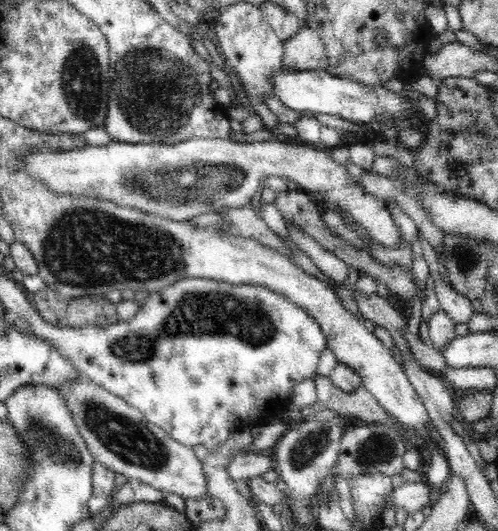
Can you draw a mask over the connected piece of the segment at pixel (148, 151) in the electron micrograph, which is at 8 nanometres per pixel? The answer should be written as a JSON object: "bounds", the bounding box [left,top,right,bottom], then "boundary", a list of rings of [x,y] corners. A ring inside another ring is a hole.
{"bounds":[25,138,399,249],"boundary":[[[191,138],[173,145],[163,144],[128,144],[113,140],[102,146],[87,145],[79,151],[52,153],[52,151],[31,151],[25,159],[25,166],[32,179],[44,181],[53,193],[91,194],[96,197],[108,198],[117,205],[132,206],[143,213],[155,214],[158,217],[183,222],[192,220],[202,214],[217,212],[223,207],[240,208],[254,204],[251,197],[260,193],[259,181],[264,176],[277,176],[289,181],[289,184],[299,185],[309,191],[317,191],[325,201],[339,205],[336,211],[345,215],[354,227],[366,231],[374,243],[384,248],[397,249],[399,245],[399,227],[387,210],[384,200],[377,198],[364,189],[361,182],[353,180],[348,169],[337,165],[327,151],[319,151],[312,146],[299,145],[292,140],[279,143],[279,139],[261,141],[261,143],[237,143],[230,139]]]}

